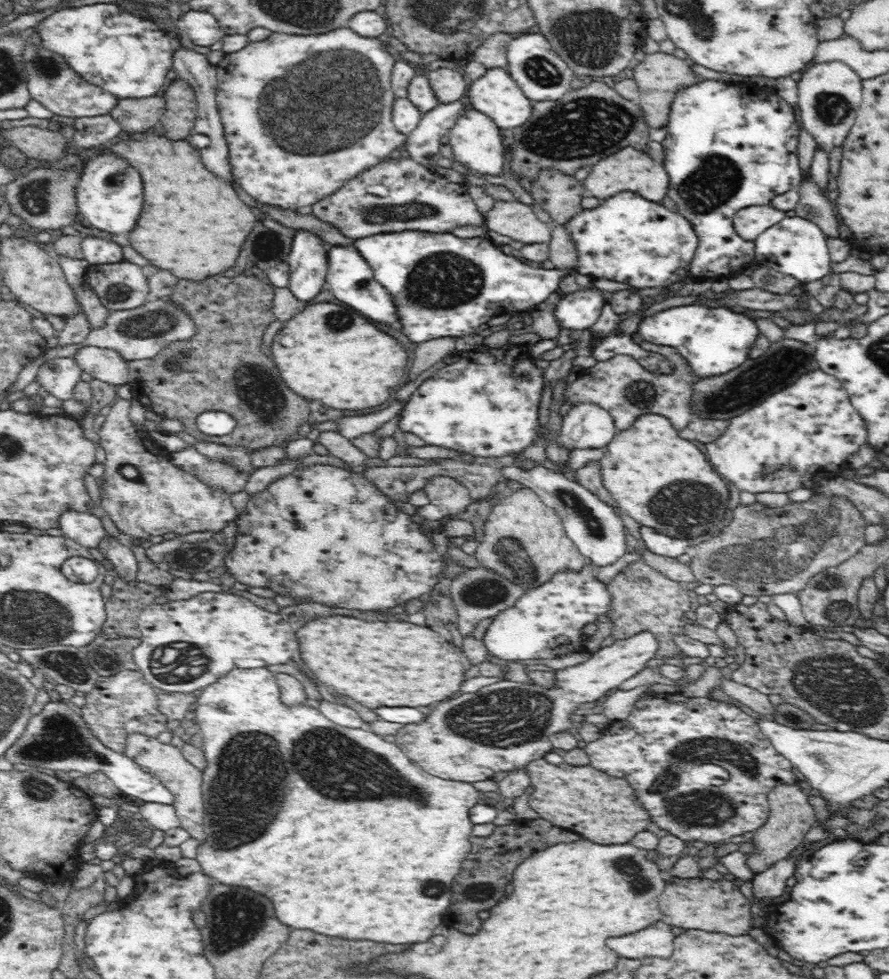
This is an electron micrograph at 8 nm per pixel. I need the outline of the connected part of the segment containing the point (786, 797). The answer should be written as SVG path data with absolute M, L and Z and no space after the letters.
M782 784L776 786L768 794L769 818L766 824L748 836L748 841L754 844L755 850L748 853L747 866L755 875L765 871L768 867L788 858L808 834L816 826L817 818L814 808L808 802L809 792L800 788L799 784Z

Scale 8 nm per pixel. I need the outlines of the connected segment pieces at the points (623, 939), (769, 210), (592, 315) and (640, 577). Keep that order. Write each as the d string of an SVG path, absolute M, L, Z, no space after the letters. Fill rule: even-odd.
M663 921L656 922L632 934L610 938L606 944L620 957L643 959L646 957L670 958L674 950L672 926Z
M770 204L749 206L738 210L733 218L733 227L743 240L755 241L764 230L778 224L785 217L784 212Z
M588 286L584 290L564 295L554 308L554 317L560 327L586 333L598 322L602 308L606 305L603 292Z
M636 561L625 568L630 572L626 572L624 576L622 571L618 572L610 582L605 584L612 597L610 610L606 614L612 622L612 638L622 640L638 632L649 630L659 642L655 658L680 656L683 652L674 643L674 636L681 633L682 616L690 610L690 598L693 593L689 592L683 584L670 580L657 570L654 570L654 574L650 574L648 568L651 566L646 563L644 563L644 570L638 568L638 572L634 566ZM624 578L630 578L630 582Z

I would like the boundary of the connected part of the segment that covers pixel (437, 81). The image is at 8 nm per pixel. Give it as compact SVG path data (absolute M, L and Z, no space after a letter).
M438 68L427 74L434 95L440 103L464 100L469 86L465 75L450 68Z

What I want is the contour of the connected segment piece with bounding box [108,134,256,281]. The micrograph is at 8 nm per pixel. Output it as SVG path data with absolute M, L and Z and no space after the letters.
M147 134L139 140L113 144L108 151L125 158L144 180L142 216L136 230L127 234L132 248L160 270L200 281L236 264L256 216L226 182L214 178L202 166L197 147L190 144L187 139L174 142L162 135Z

